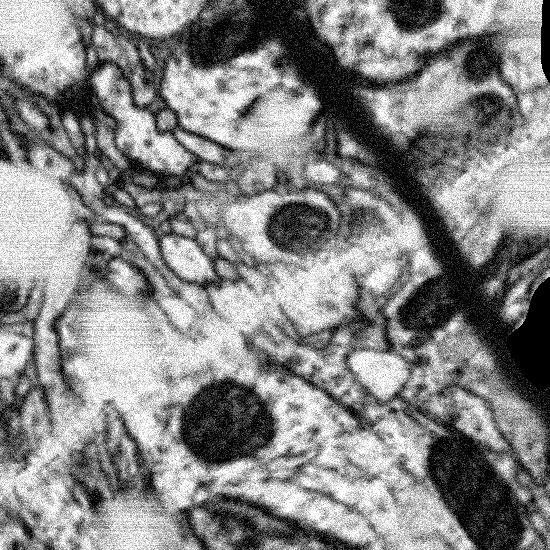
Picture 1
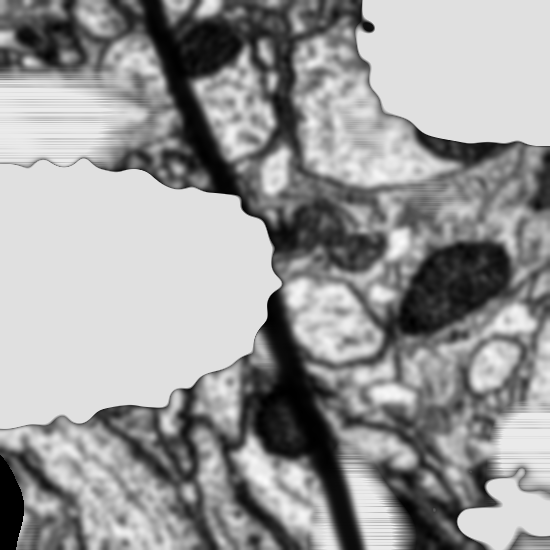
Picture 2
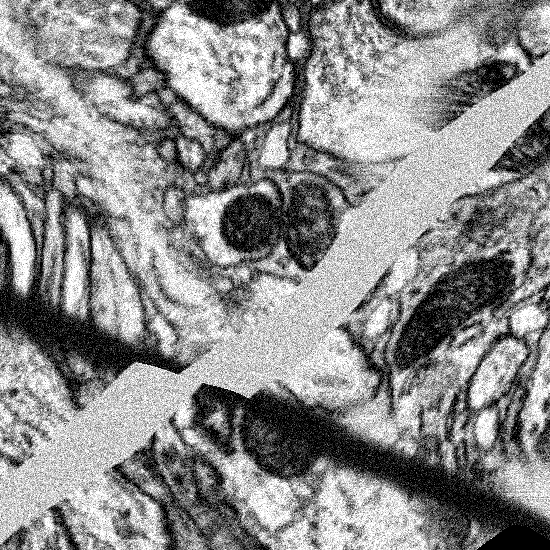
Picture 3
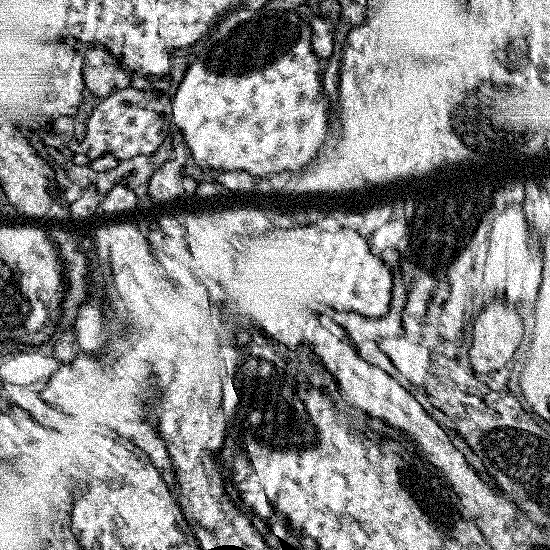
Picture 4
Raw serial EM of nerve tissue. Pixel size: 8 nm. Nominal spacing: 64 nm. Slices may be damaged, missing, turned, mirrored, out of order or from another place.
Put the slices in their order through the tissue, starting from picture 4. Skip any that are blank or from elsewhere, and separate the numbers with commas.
4, 2, 3, 1

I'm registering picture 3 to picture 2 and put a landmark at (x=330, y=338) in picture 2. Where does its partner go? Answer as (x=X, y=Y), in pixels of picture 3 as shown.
(x=340, y=391)

